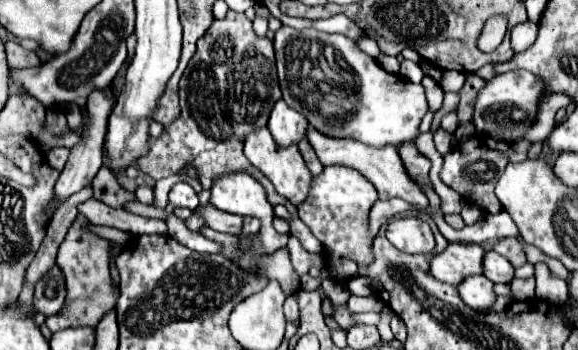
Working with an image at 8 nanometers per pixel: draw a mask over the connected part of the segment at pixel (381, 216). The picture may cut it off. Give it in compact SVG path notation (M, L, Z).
M378 200L370 210L370 236L374 238L386 220L390 220L394 214L408 210L408 208L412 208L412 206L404 204L404 200L388 200L388 202Z

